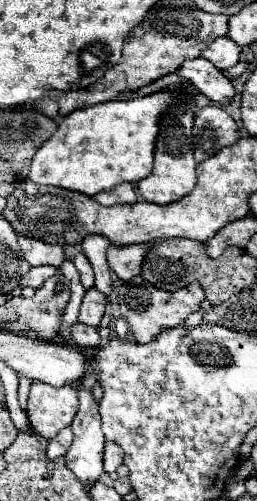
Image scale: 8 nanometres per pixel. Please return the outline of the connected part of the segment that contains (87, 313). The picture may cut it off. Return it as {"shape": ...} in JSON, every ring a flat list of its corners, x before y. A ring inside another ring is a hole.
{"shape":[[89,289,85,293,81,309,79,309,79,321,85,325,91,325,91,327,97,327,103,317,103,311,105,311,105,301,107,301,107,297,101,291]]}

